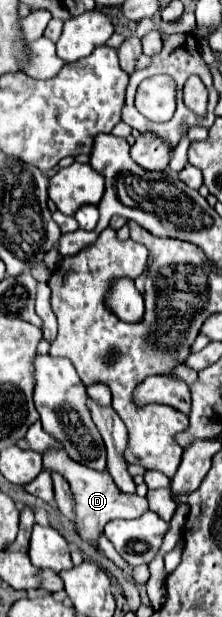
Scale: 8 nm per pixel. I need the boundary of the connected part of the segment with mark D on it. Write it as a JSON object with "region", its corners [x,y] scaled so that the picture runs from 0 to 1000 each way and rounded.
{"region":[[[221,726],[221,729],[194,733],[194,759],[275,768],[311,781],[320,797],[329,797],[338,814],[347,814],[347,823],[338,823],[338,830],[347,830],[347,862],[374,875],[437,875],[464,853],[491,843],[626,840],[671,827],[671,814],[662,814],[653,804],[536,797],[536,791],[518,791],[518,781],[500,778],[500,771],[482,771],[482,765],[428,765],[410,759],[374,759],[365,752],[338,752],[302,739],[302,733],[284,733],[275,726],[266,729]]]}

